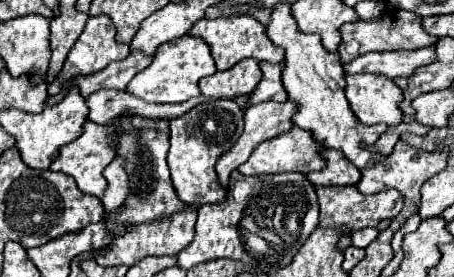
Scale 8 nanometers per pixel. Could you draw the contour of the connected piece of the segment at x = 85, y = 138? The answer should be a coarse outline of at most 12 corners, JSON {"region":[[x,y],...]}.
{"region":[[85,122],[63,146],[53,172],[101,196],[103,170],[115,158],[113,124]]}

